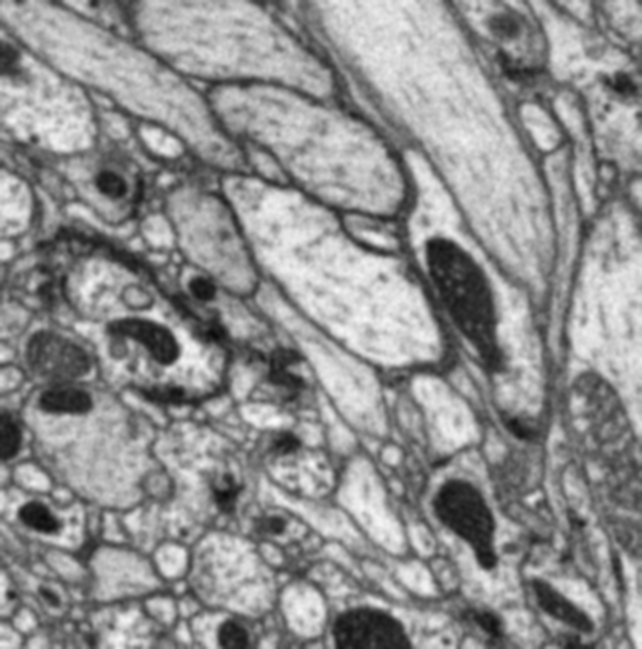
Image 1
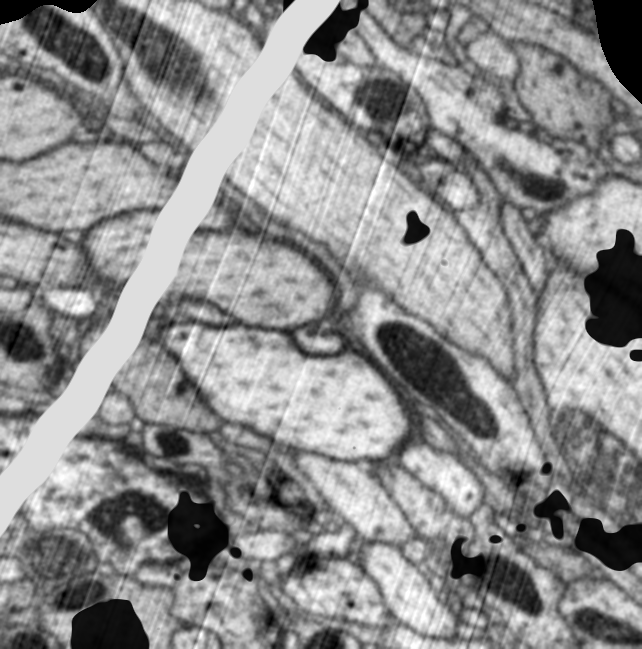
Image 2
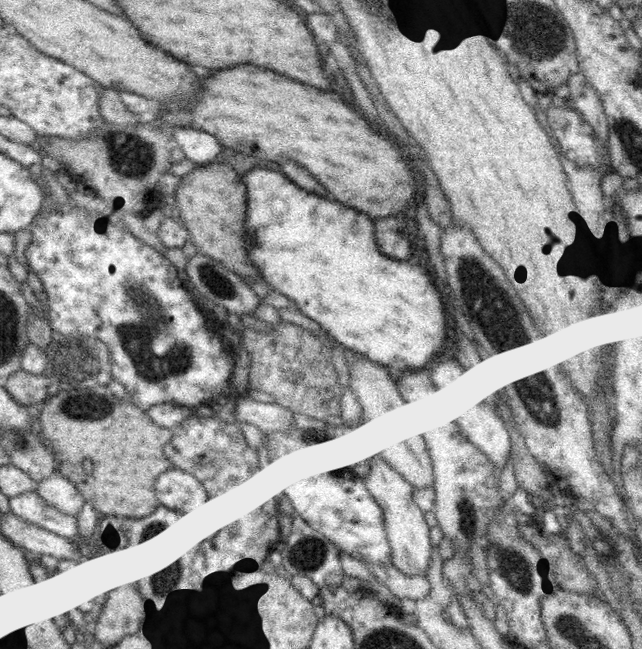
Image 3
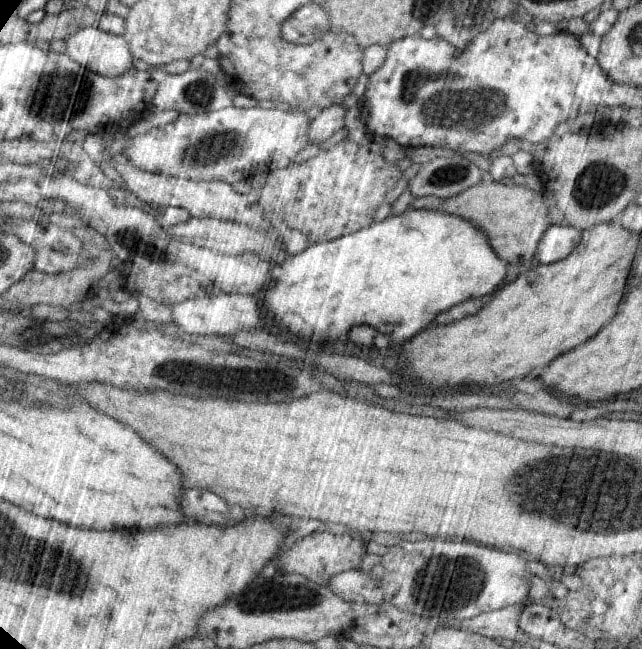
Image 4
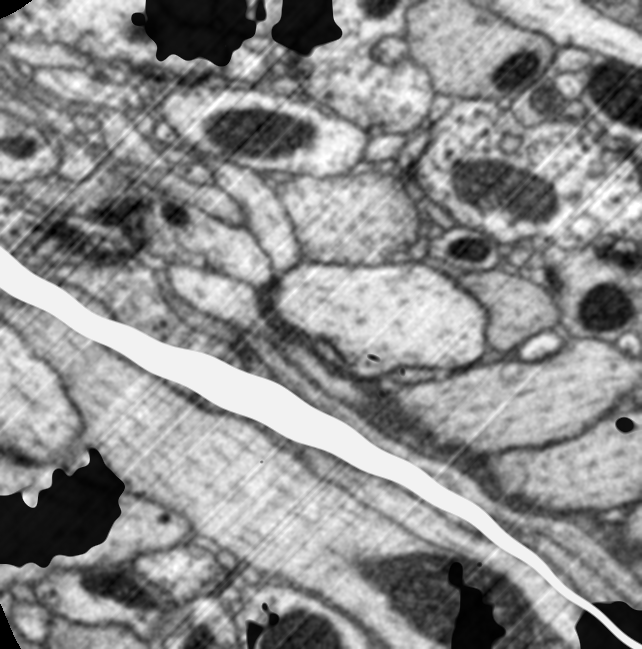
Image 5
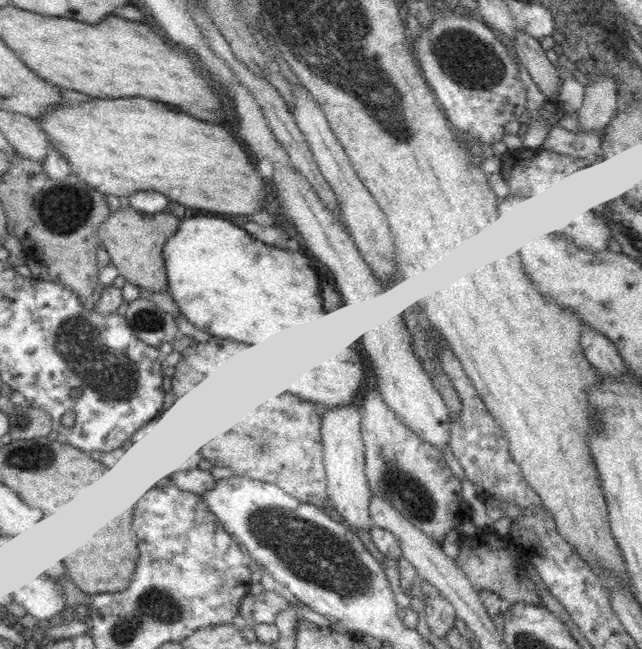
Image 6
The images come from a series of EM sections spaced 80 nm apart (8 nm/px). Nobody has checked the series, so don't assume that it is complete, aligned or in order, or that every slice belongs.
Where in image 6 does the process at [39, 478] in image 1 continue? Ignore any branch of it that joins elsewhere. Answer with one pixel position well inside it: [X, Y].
[42, 598]

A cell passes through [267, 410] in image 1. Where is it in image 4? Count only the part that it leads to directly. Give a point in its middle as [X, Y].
[327, 121]

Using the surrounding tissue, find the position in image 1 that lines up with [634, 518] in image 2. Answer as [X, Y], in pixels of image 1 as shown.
[616, 508]

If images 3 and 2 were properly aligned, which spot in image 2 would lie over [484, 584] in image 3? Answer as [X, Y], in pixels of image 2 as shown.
[497, 615]

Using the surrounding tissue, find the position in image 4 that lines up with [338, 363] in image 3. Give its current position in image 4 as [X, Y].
[305, 228]

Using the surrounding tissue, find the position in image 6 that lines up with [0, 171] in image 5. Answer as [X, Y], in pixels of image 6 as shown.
[558, 630]

